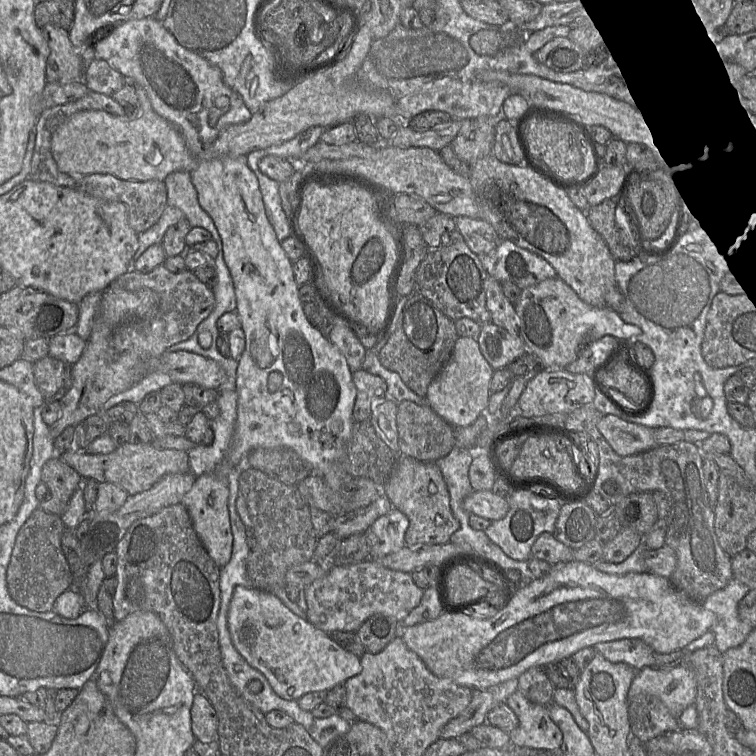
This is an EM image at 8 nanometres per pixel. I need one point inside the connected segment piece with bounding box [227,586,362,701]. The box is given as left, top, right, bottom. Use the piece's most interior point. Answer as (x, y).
(296, 658)

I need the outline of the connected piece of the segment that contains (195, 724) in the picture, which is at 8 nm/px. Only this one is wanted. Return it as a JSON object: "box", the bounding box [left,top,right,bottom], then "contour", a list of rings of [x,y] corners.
{"box":[191,691,218,740],"contour":[[[196,691],[191,707],[191,729],[196,740],[214,740],[217,736],[218,718],[208,698]]]}

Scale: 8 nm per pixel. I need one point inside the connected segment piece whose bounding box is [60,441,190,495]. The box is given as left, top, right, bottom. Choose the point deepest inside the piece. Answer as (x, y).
(135, 468)

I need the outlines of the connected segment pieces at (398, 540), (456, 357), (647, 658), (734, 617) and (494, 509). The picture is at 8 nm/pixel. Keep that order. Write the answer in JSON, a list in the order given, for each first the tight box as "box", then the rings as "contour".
[{"box":[365,508,408,560],"contour":[[[396,508],[377,518],[365,532],[370,546],[369,559],[380,560],[403,548],[408,527],[408,517]]]},{"box":[427,337,494,427],"contour":[[[458,337],[450,359],[428,387],[427,403],[452,427],[469,426],[487,410],[492,394],[490,382],[494,371],[481,353],[477,340]]]},{"box":[594,639,655,671],"contour":[[[621,639],[594,645],[596,653],[600,653],[612,663],[626,663],[636,671],[645,667],[653,667],[655,652],[639,639]]]},{"box":[702,577,753,654],"contour":[[[733,577],[724,588],[712,593],[702,603],[704,608],[716,615],[716,620],[711,631],[715,636],[714,645],[721,654],[730,648],[741,645],[753,630],[751,625],[741,621],[738,616],[738,604],[750,590],[749,587]]]},{"box":[463,490,509,521],"contour":[[[491,490],[473,491],[464,499],[463,507],[470,515],[491,521],[503,519],[509,509],[506,497],[500,497]]]}]

